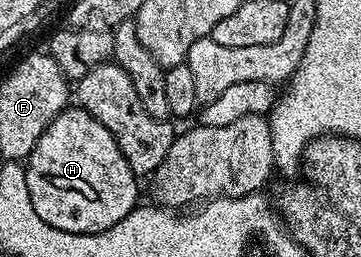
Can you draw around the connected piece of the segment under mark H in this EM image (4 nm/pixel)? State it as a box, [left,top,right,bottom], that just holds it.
[25,108,140,234]

